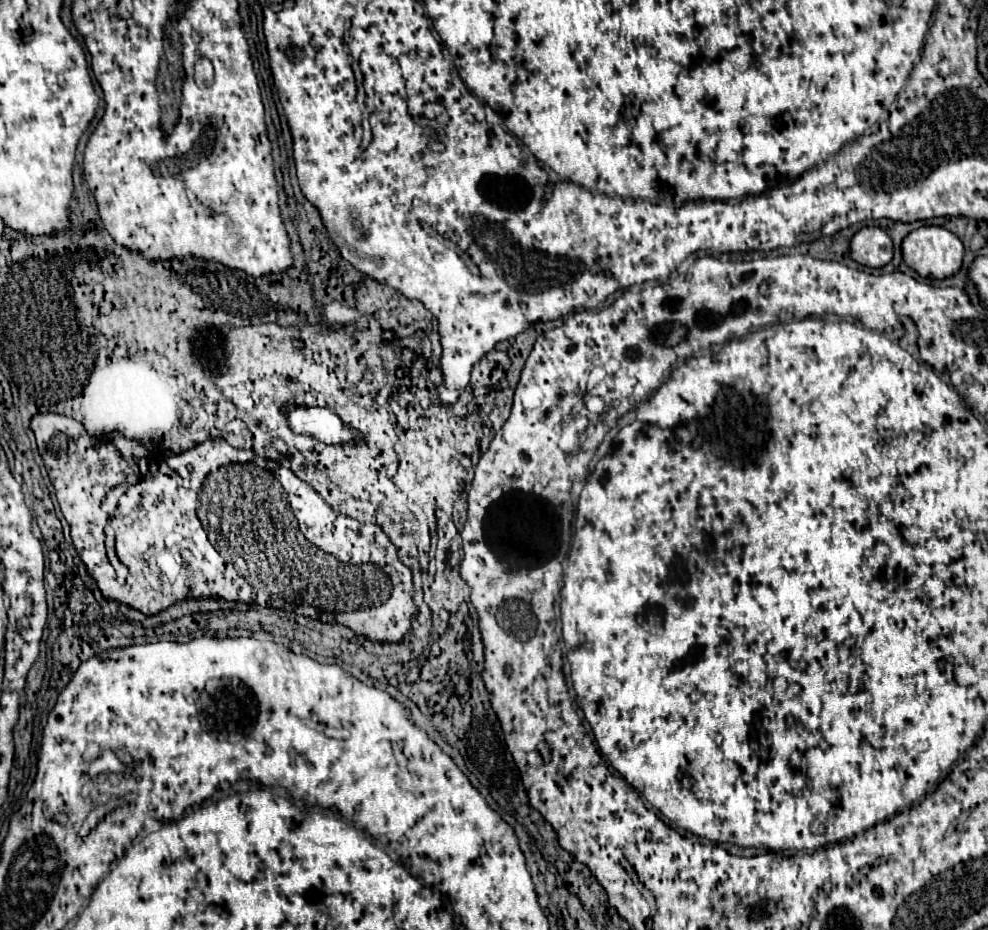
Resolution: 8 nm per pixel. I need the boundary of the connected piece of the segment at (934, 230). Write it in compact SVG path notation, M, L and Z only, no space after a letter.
M921 226L903 240L903 260L923 278L943 280L957 274L963 256L961 238L941 226Z

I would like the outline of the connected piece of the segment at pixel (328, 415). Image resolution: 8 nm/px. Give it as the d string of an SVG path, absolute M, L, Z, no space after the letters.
M291 408L287 416L295 432L317 436L325 444L343 444L359 438L359 432L345 426L329 408Z

